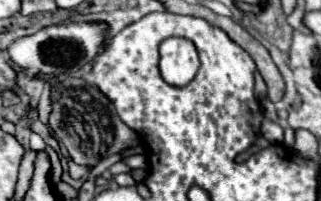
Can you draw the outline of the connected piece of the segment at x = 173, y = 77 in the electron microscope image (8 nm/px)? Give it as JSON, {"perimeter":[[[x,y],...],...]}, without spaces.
{"perimeter":[[[168,37],[160,43],[158,69],[162,79],[174,87],[186,87],[200,69],[196,45],[184,37]]]}

